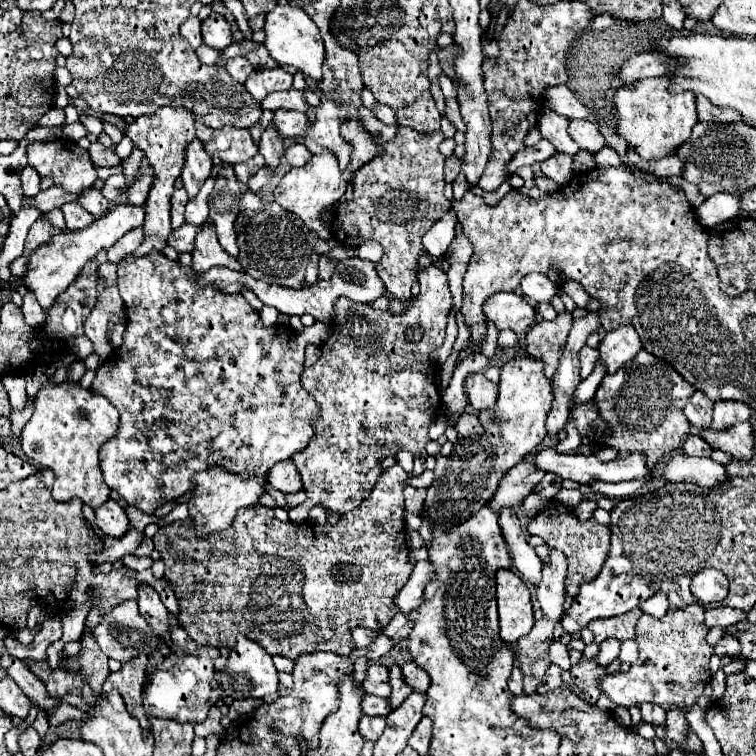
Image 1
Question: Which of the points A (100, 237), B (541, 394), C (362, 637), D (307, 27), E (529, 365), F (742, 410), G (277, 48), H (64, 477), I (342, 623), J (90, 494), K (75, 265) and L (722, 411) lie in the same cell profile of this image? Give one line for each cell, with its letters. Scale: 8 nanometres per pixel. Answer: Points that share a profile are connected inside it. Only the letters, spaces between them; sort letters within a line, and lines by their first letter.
A K
B E
C
D G
F L
H J
I

